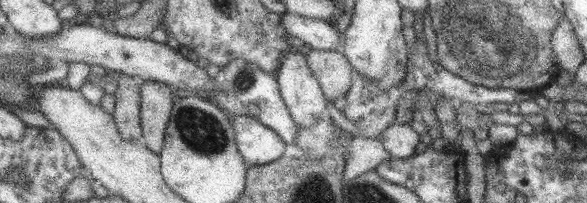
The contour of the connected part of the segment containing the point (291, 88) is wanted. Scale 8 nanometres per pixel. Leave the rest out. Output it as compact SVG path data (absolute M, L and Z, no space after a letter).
M297 47L282 54L275 78L280 97L295 124L310 128L326 114L328 102Z

